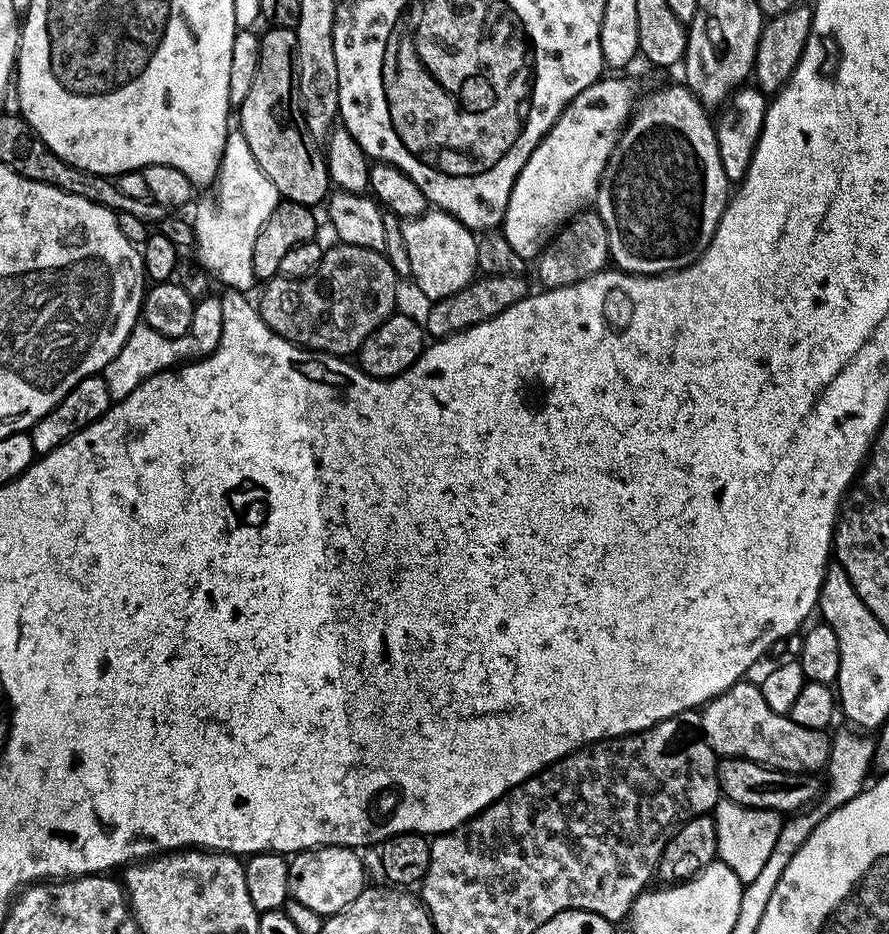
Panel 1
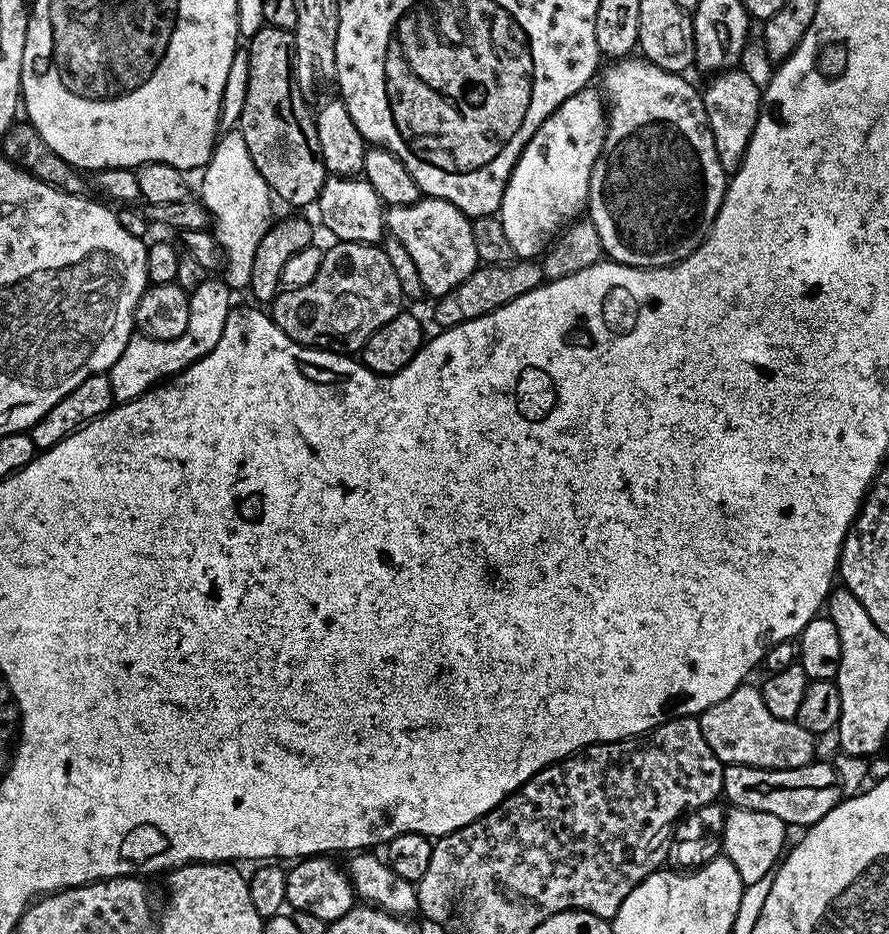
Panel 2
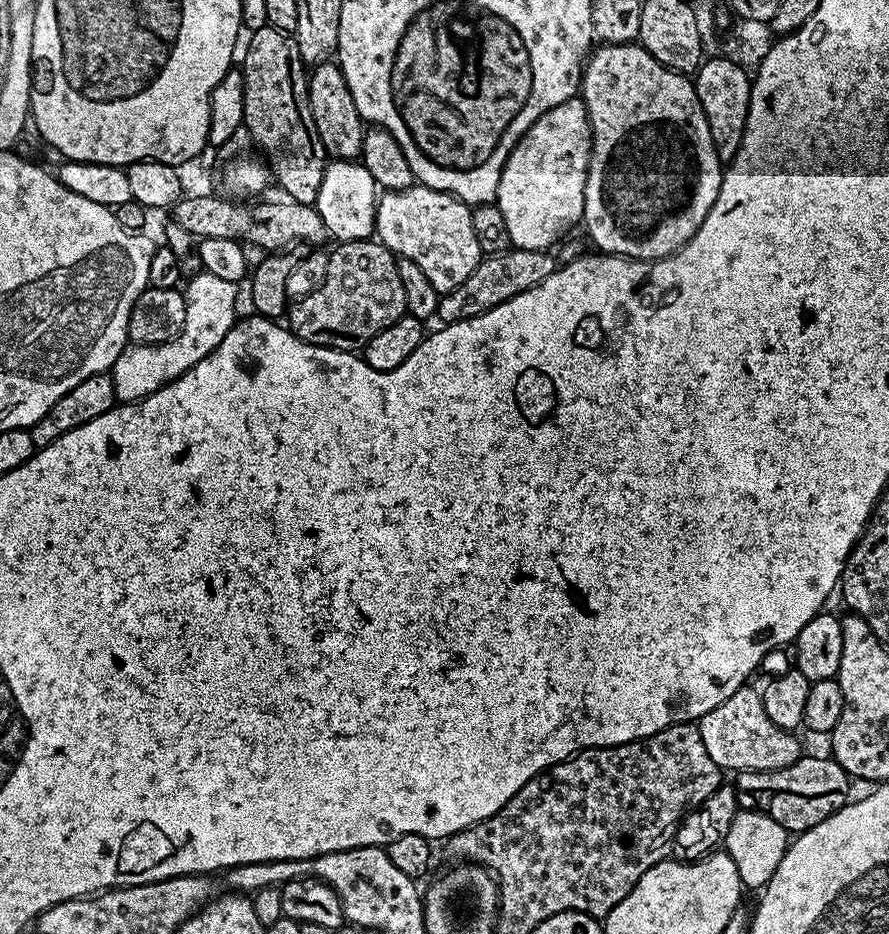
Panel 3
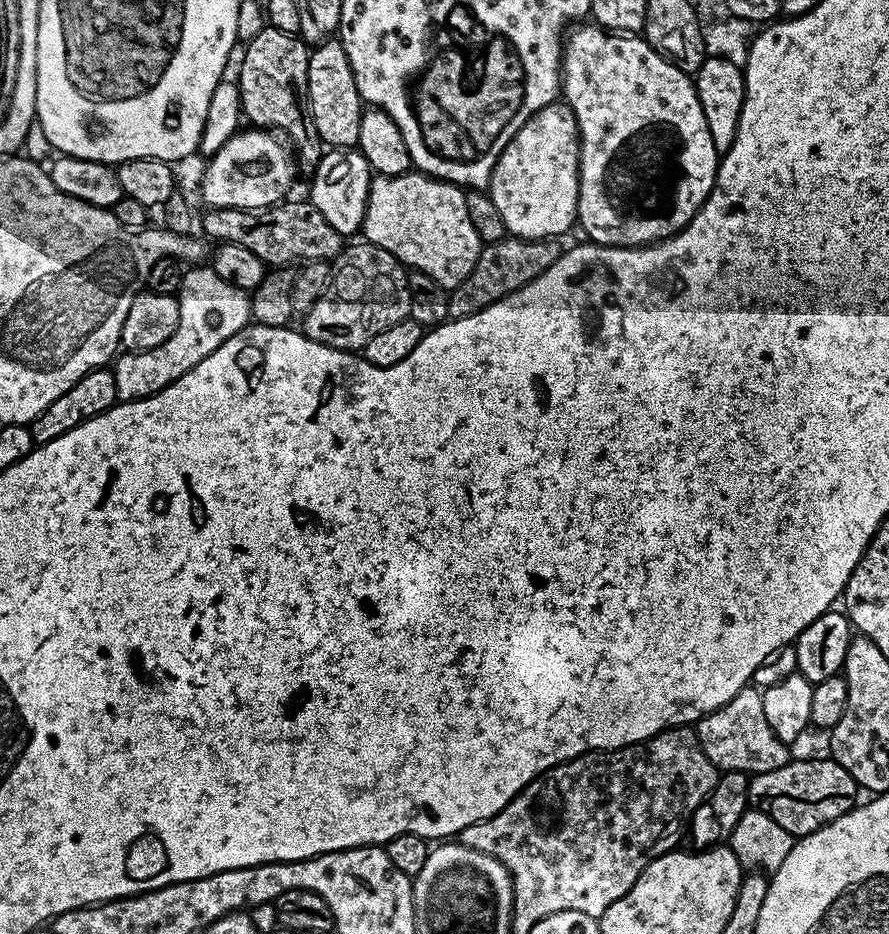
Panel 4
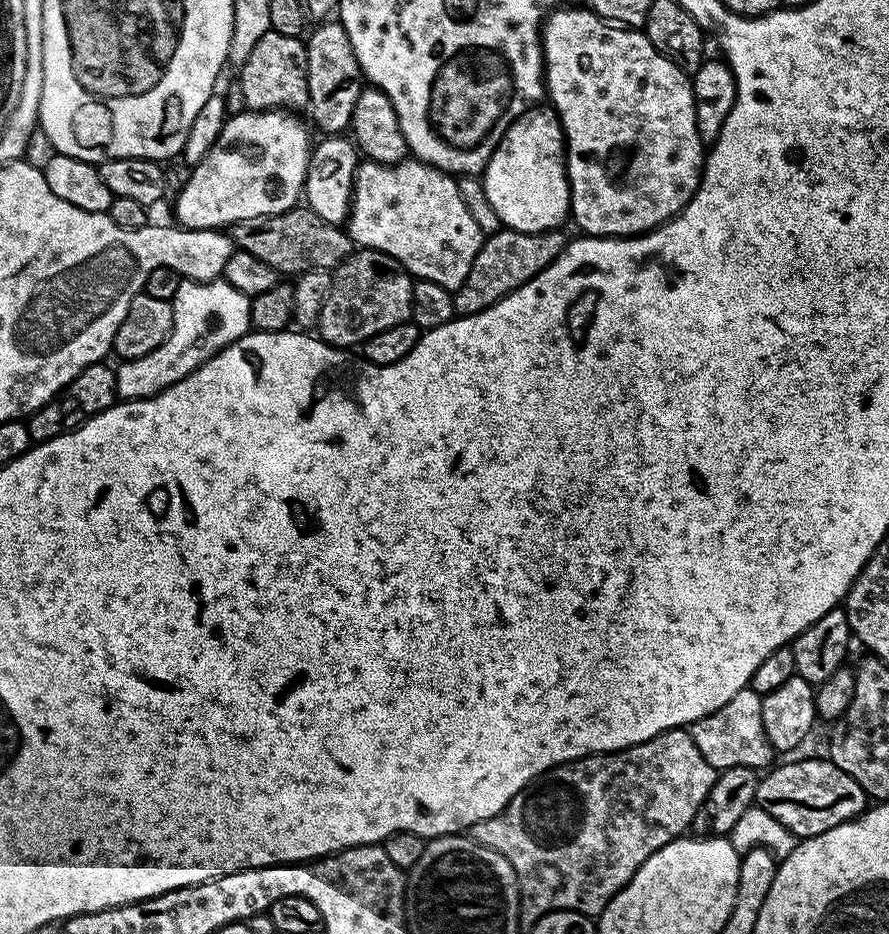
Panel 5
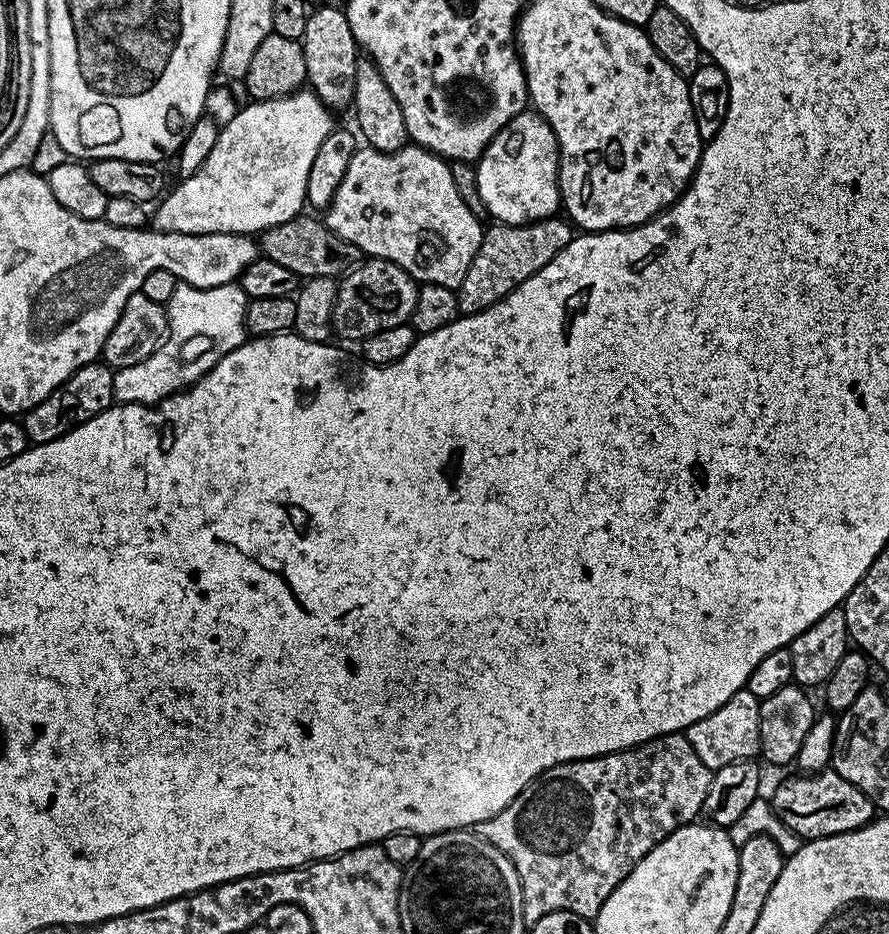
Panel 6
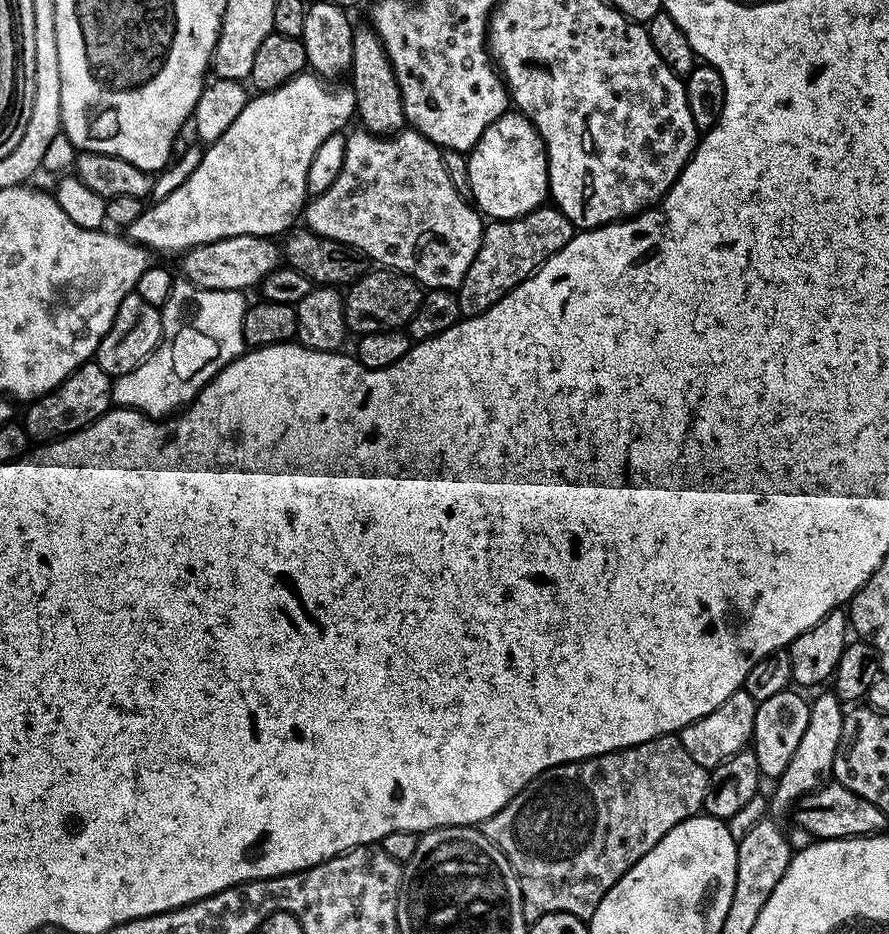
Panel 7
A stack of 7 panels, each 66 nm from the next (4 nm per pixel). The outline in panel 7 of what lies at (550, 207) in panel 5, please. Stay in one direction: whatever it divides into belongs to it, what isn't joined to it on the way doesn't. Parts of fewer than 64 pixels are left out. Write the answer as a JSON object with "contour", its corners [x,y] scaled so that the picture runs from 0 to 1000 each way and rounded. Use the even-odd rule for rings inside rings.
{"contour":[[[573,118],[551,131],[525,169],[530,213],[546,232],[577,236],[609,222],[618,213],[616,166],[605,139],[586,120]]]}

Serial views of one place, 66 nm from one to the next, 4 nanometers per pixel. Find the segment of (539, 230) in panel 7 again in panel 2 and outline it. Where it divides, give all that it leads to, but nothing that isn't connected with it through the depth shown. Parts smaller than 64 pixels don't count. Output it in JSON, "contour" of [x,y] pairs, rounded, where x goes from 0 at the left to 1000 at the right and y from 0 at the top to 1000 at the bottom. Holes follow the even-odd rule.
{"contour":[[[585,276],[580,282],[569,285],[555,283],[537,285],[519,304],[511,306],[511,310],[506,310],[489,322],[490,331],[486,334],[487,340],[490,342],[489,350],[498,353],[515,349],[520,345],[529,345],[533,340],[542,340],[578,323],[578,319],[587,319],[587,315],[596,315],[596,310],[613,303],[613,300],[611,282],[598,276]]]}

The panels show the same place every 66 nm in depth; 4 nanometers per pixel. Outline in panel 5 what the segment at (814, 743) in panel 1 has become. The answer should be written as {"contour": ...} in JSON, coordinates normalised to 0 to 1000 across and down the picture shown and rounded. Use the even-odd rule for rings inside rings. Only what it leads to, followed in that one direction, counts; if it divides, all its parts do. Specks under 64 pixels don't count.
{"contour":[[[844,734],[830,739],[817,756],[808,756],[808,760],[782,771],[776,783],[790,812],[807,824],[826,820],[859,824],[870,817],[871,803],[866,799],[866,790],[862,790],[862,777],[857,777],[857,745]]]}

